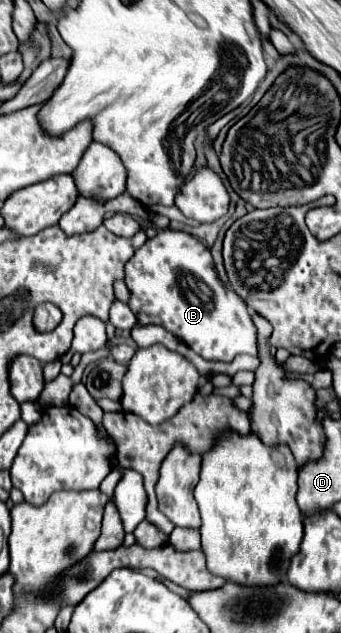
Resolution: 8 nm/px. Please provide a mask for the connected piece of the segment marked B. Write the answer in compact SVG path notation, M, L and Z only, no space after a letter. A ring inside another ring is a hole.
M167 228L157 232L157 236L149 238L125 264L125 284L131 292L129 308L137 316L139 324L163 326L205 360L231 362L237 354L258 356L257 330L251 322L251 312L247 310L243 300L219 280L209 248L205 248L191 234Z

